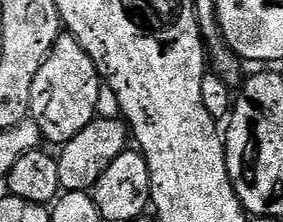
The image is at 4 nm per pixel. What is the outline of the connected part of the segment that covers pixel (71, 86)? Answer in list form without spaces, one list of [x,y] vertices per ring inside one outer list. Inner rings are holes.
[[[70,33],[60,34],[59,40],[45,57],[41,69],[37,69],[37,77],[33,77],[31,90],[29,115],[40,127],[48,144],[67,143],[77,137],[77,133],[81,133],[85,125],[97,118],[95,110],[100,86],[99,70],[89,53],[85,53],[83,46]]]

